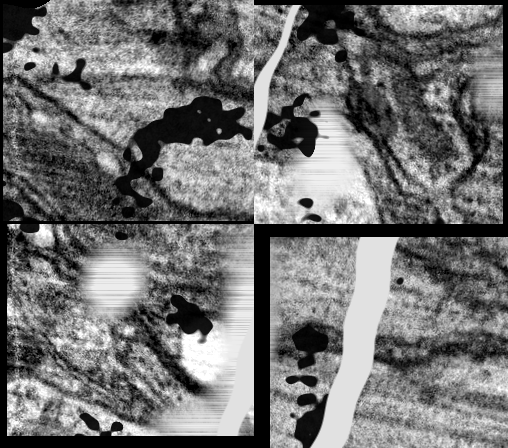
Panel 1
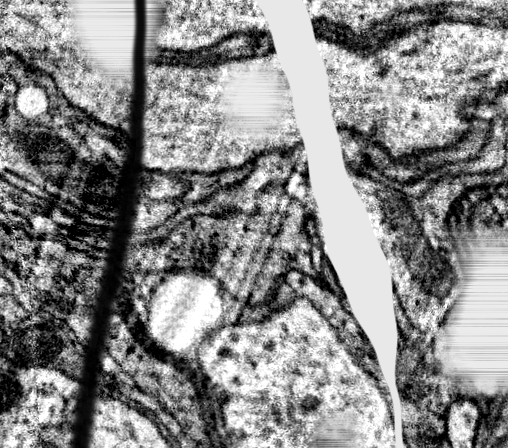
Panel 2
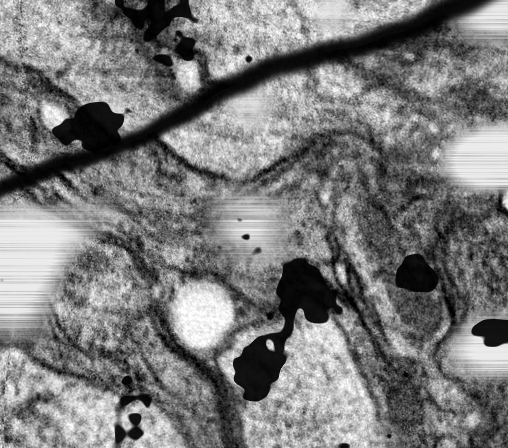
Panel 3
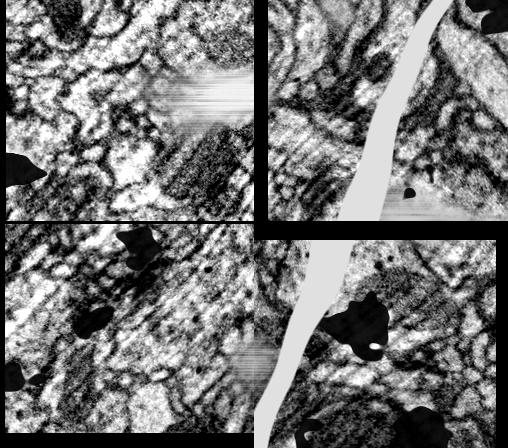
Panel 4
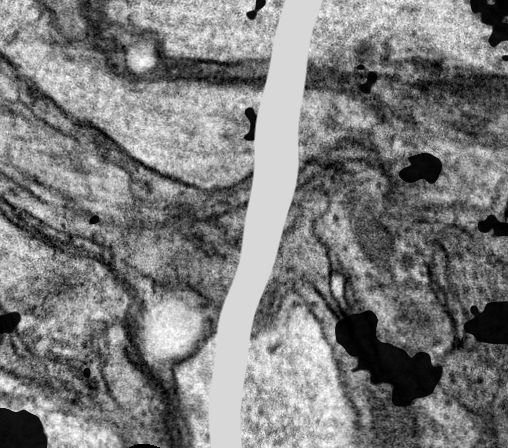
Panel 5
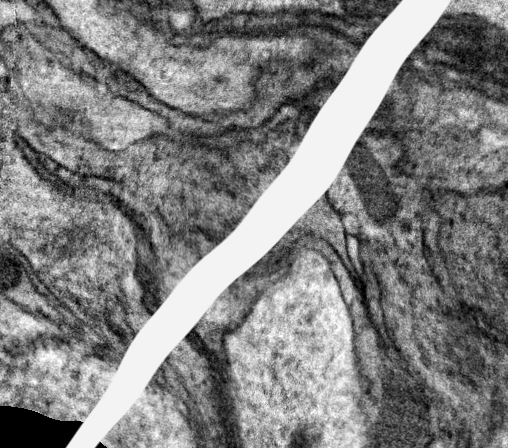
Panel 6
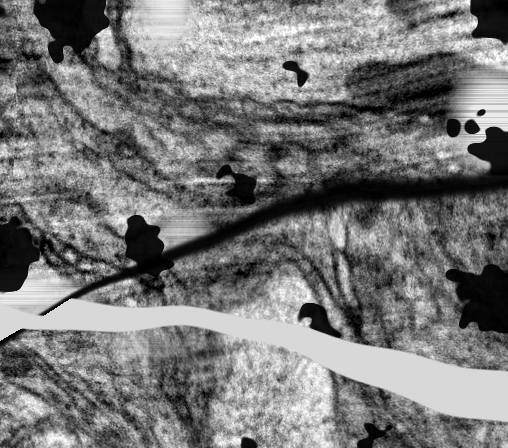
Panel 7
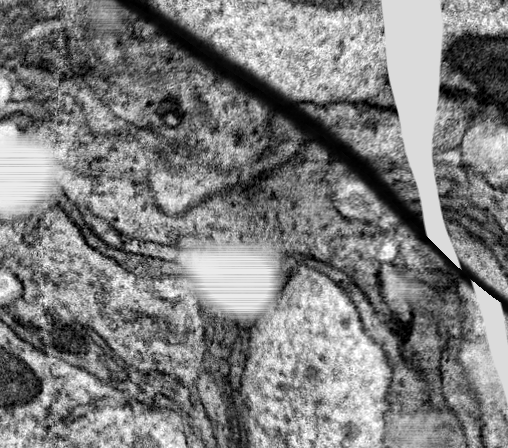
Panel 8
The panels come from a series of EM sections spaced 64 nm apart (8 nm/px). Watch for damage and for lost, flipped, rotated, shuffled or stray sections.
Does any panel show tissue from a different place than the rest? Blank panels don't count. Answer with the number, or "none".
4

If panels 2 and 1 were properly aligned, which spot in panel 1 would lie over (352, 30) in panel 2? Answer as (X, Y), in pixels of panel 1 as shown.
(407, 355)

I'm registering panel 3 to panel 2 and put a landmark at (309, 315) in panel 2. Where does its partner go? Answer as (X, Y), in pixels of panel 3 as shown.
(328, 328)

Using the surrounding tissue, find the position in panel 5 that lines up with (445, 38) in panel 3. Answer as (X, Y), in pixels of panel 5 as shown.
(446, 77)

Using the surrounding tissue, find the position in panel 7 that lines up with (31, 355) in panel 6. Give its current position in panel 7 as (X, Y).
(38, 435)

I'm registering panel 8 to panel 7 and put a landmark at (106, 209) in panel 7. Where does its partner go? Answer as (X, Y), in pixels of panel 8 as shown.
(150, 186)

